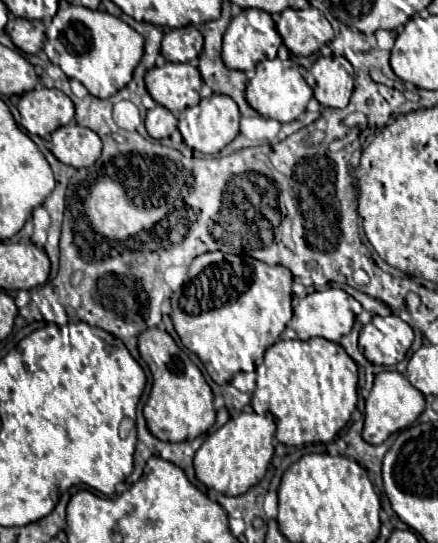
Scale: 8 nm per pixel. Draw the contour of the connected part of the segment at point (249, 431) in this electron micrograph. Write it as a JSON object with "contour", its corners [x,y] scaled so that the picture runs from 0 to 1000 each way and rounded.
{"contour":[[[548,761],[525,772],[511,786],[475,801],[461,823],[443,838],[443,864],[452,886],[470,897],[484,897],[511,912],[553,912],[571,897],[589,893],[607,875],[616,845],[626,838],[626,797],[630,779],[626,768],[589,764],[589,761]]]}

